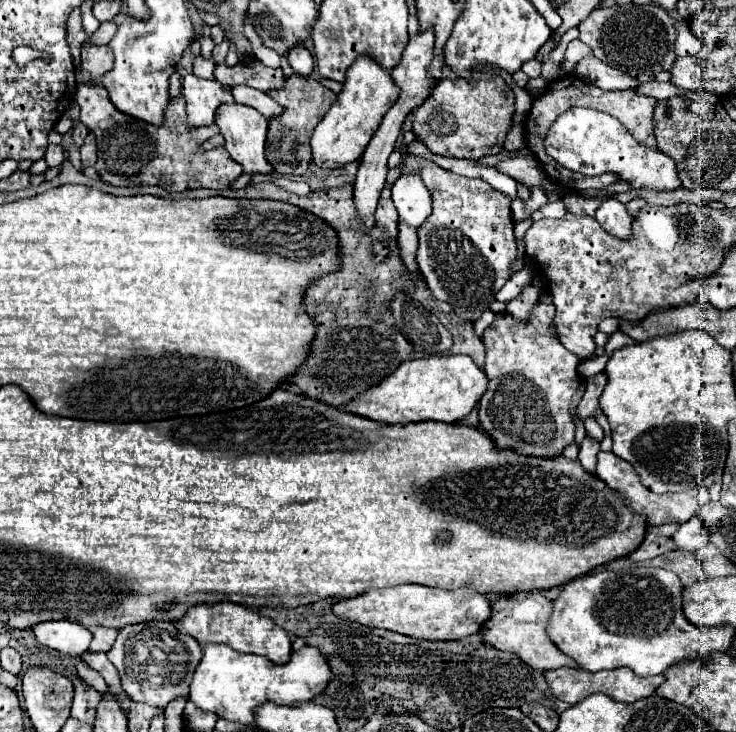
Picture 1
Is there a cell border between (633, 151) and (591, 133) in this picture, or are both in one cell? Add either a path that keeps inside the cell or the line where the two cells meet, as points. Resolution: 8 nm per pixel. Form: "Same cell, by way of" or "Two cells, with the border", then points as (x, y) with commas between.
Same cell, by way of (624, 146), (608, 130)

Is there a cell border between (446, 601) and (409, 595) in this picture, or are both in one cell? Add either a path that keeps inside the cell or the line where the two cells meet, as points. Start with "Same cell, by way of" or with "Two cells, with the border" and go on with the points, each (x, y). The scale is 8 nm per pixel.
Same cell, by way of (415, 601)

